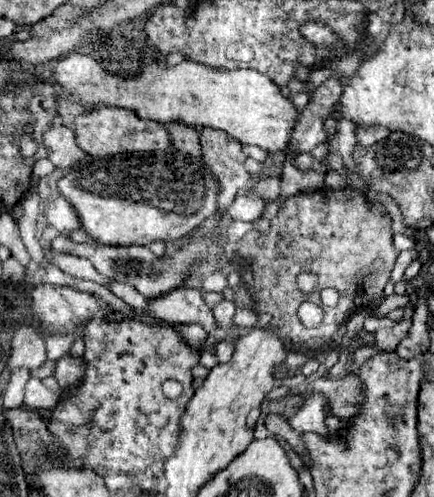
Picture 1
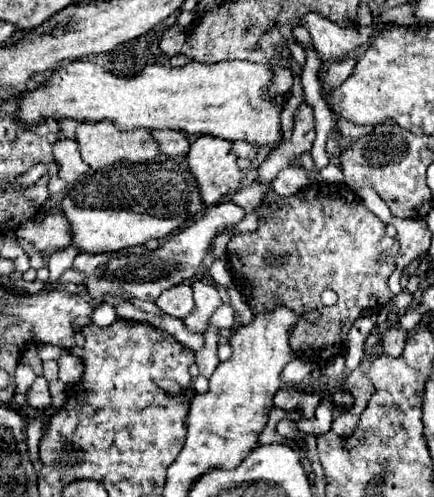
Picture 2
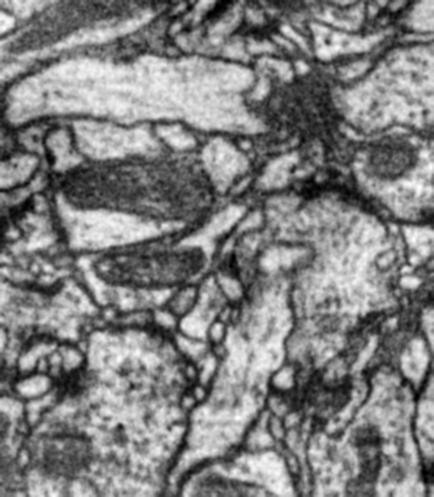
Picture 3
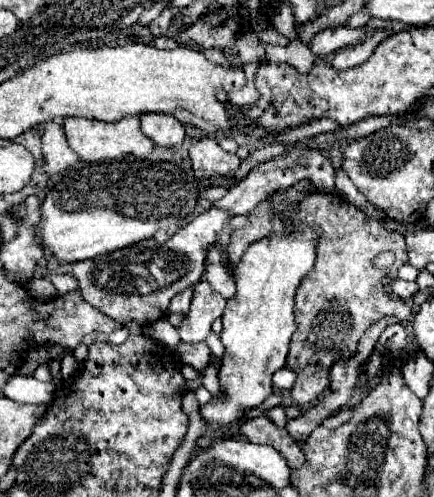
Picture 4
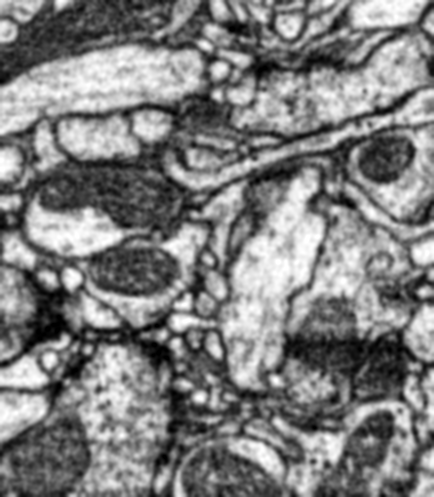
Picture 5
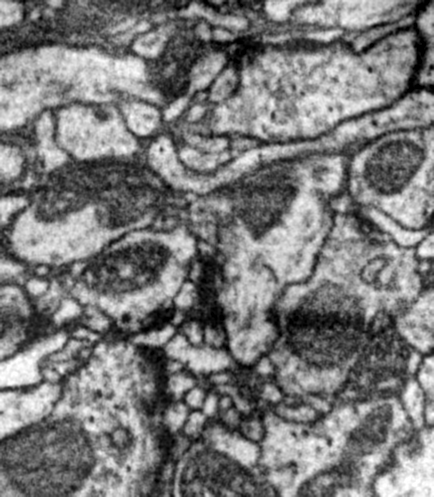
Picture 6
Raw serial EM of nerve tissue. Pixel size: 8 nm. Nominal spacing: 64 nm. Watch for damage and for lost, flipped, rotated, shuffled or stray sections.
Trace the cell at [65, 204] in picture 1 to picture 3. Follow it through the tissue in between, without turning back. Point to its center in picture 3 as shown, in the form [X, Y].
[39, 236]

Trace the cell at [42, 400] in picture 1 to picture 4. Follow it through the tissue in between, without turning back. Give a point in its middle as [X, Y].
[23, 390]

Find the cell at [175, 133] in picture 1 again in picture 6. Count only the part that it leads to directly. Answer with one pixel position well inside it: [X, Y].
[144, 120]

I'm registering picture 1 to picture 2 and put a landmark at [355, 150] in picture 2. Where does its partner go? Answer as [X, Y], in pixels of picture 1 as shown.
[364, 158]

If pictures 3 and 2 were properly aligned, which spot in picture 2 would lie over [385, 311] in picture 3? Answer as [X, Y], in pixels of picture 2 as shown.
[385, 309]

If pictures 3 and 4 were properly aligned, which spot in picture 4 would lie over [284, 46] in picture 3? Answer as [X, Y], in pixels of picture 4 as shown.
[283, 50]

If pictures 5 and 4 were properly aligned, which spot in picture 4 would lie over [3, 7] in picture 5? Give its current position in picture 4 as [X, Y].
[2, 0]

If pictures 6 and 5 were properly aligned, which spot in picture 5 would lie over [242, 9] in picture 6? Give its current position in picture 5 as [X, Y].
[255, 23]

